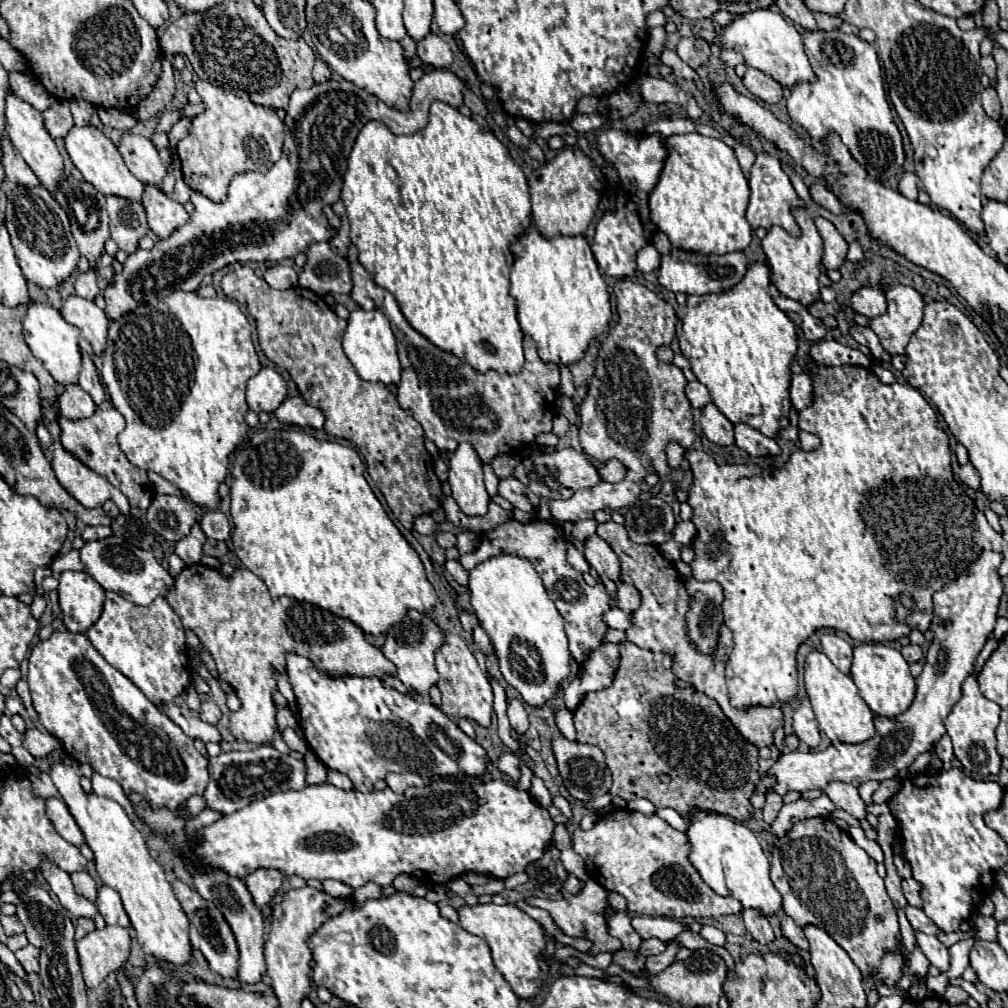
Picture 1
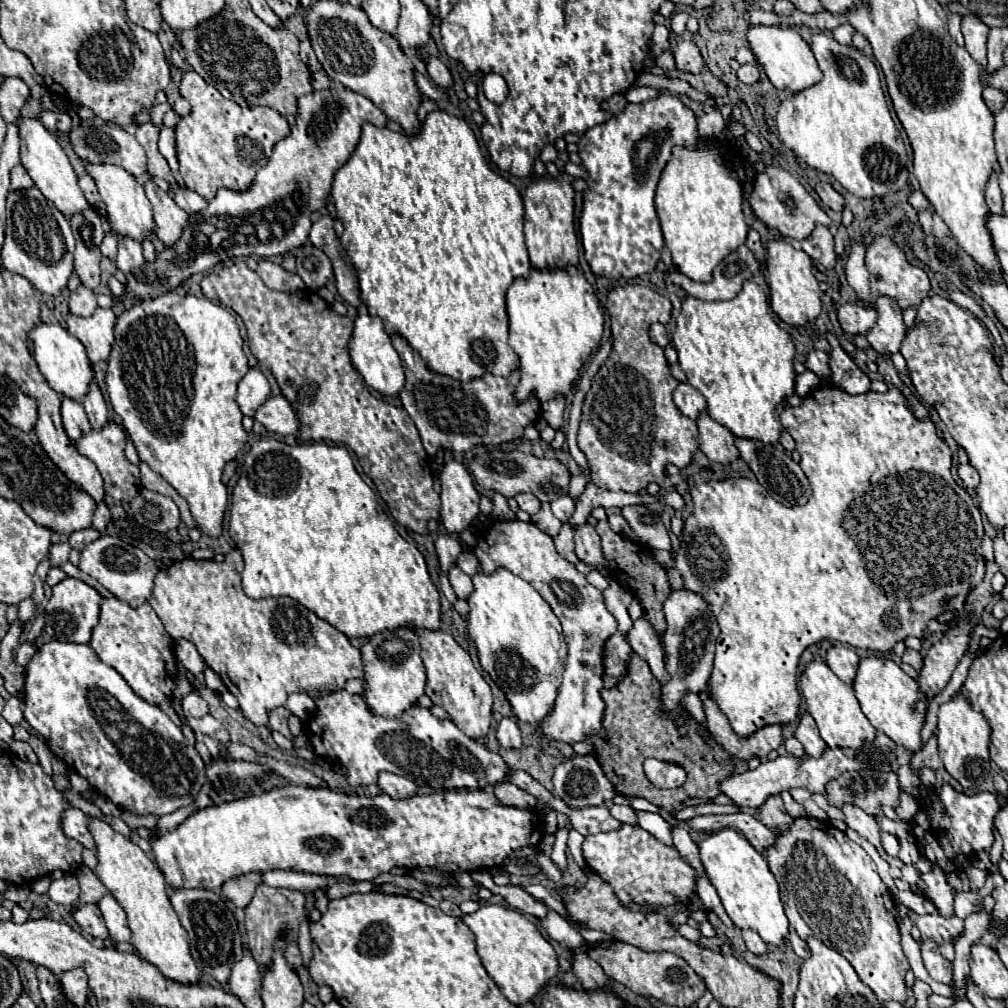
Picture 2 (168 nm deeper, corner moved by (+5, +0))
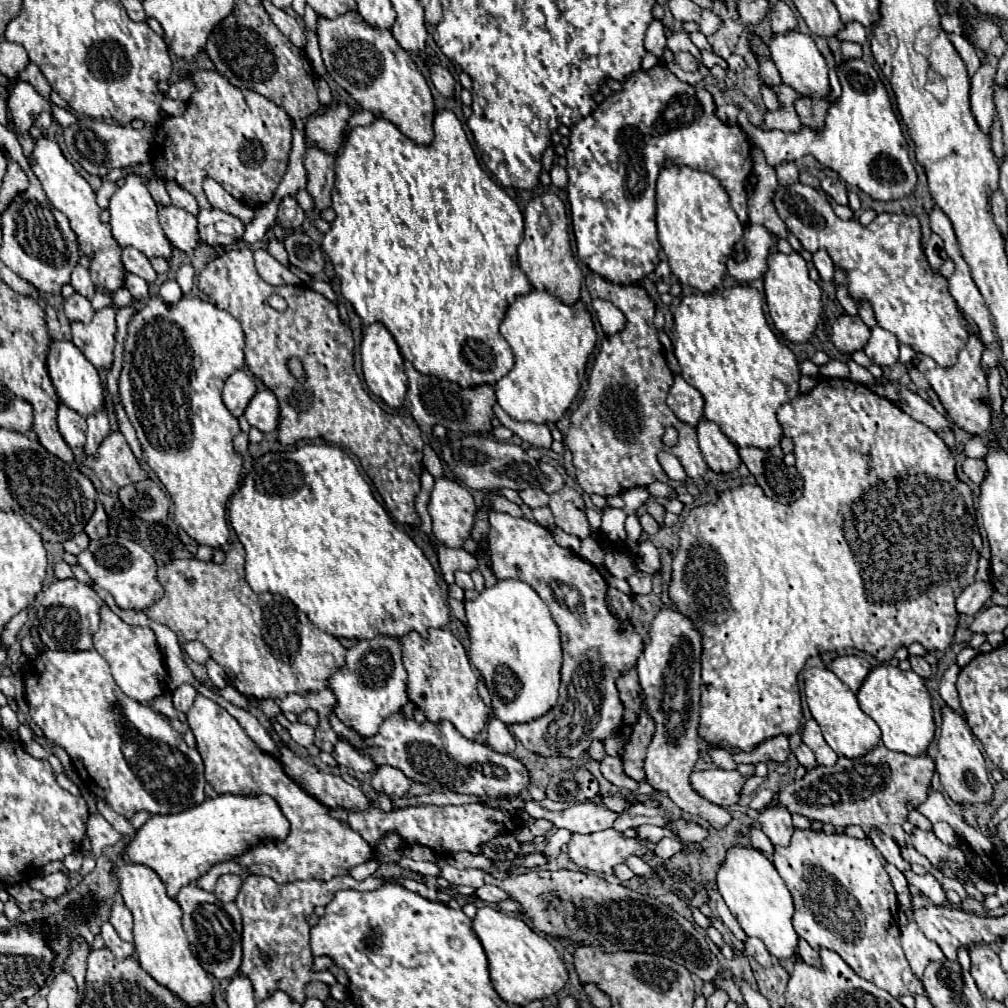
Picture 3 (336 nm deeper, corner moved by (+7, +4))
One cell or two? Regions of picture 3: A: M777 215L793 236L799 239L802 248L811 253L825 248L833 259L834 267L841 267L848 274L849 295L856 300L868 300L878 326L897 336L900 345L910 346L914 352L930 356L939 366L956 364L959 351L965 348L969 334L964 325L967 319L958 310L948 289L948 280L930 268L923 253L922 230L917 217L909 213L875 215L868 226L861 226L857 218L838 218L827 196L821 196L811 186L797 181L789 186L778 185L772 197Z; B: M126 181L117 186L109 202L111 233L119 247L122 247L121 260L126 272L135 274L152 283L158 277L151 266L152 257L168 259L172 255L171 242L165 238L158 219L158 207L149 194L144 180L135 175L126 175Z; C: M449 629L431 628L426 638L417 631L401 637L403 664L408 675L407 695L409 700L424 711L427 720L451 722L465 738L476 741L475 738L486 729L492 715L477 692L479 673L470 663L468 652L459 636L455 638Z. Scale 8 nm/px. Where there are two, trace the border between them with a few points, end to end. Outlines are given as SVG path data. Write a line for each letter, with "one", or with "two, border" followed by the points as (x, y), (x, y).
A: one
B: two, border (122, 247), (130, 245), (138, 249), (149, 259)
C: one

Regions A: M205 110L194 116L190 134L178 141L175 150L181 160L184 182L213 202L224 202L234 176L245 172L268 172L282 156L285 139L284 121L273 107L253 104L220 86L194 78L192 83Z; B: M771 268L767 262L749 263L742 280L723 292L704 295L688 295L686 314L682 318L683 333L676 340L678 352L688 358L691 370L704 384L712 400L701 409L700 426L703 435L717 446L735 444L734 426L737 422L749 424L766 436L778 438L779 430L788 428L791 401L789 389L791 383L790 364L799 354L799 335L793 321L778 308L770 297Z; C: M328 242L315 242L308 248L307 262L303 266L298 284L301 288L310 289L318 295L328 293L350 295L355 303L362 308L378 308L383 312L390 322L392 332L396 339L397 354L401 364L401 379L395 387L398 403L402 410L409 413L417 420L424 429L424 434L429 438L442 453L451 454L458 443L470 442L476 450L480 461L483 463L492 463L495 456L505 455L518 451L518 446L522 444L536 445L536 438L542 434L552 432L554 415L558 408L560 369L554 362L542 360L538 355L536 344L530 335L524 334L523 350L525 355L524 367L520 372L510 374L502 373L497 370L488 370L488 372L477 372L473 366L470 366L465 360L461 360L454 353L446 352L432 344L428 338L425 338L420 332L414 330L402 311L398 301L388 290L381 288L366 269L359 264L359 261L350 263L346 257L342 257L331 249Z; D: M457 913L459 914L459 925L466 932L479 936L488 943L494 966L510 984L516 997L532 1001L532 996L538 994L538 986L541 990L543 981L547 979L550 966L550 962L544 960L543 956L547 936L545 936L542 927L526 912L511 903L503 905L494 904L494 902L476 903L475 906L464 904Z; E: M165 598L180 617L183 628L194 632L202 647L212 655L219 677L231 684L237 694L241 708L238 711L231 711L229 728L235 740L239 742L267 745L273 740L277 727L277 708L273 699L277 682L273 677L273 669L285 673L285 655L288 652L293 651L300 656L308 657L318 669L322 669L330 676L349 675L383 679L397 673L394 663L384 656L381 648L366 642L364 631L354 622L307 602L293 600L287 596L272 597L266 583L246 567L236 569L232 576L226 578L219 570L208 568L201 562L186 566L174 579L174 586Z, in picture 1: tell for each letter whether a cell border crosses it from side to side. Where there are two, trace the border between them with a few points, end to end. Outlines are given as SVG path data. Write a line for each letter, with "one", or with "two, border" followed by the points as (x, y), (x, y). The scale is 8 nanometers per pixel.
A: one
B: two, border (710, 401), (722, 412), (733, 423)
C: two, border (350, 263), (349, 267), (352, 276), (350, 294)
D: one
E: one

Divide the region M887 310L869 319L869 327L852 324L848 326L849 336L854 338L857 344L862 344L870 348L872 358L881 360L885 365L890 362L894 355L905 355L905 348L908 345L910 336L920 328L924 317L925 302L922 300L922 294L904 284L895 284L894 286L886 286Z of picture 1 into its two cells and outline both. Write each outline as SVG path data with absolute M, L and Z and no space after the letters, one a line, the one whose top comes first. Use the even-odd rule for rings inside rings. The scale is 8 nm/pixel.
M896 283L894 286L886 286L885 293L887 310L883 314L880 314L880 316L869 319L869 328L878 335L883 350L890 357L905 355L905 348L908 345L910 336L922 325L925 302L922 300L922 294L918 290L904 284Z
M852 324L848 326L849 336L854 338L857 344L862 344L870 348L872 358L881 360L885 365L890 362L891 357L885 350L883 350L880 343L880 338L869 327L860 326L859 324Z

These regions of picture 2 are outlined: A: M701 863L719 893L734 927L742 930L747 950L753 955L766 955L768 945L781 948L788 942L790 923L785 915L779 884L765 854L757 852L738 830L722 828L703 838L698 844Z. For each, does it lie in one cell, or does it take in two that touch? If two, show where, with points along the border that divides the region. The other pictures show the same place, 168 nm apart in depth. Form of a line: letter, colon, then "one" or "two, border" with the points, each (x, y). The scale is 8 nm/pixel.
A: two, border (742, 931), (744, 929), (752, 929), (768, 944)

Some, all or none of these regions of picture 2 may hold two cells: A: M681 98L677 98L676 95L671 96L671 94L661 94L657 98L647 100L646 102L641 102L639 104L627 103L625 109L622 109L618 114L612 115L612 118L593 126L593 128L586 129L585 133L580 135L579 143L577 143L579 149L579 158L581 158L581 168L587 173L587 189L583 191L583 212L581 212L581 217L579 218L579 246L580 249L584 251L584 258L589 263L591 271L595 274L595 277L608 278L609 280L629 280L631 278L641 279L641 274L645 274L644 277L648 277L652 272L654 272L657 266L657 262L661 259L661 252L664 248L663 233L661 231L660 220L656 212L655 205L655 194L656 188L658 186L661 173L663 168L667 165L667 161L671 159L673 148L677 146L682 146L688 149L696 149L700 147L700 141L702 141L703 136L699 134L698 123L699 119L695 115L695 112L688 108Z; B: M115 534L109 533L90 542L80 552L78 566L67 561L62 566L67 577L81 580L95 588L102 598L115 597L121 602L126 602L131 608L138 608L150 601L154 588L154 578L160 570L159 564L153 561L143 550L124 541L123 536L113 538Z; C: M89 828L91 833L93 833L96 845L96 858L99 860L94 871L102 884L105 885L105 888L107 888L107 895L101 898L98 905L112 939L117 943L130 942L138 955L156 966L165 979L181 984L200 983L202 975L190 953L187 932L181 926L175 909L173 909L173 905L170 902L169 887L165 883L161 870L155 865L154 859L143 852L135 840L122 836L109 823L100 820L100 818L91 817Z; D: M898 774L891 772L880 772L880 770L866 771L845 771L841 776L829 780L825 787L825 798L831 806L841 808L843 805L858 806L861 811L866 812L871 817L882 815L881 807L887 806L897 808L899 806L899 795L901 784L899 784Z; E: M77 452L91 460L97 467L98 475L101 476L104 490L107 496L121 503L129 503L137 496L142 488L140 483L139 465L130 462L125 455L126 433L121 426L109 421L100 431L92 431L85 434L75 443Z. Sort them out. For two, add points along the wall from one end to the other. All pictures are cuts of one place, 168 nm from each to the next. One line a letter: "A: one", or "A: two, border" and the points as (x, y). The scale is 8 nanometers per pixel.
A: one
B: two, border (77, 566), (96, 579), (113, 596)
C: two, border (107, 894), (109, 893), (114, 898), (126, 914), (128, 928), (131, 933), (130, 941)
D: one
E: one

